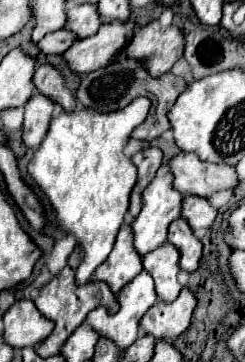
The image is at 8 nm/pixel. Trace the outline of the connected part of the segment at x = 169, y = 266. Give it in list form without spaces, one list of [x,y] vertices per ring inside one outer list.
[[[166,242],[160,248],[148,252],[148,256],[142,258],[142,264],[156,282],[158,298],[172,302],[182,290],[182,284],[178,282],[180,252],[176,252],[176,248]]]

